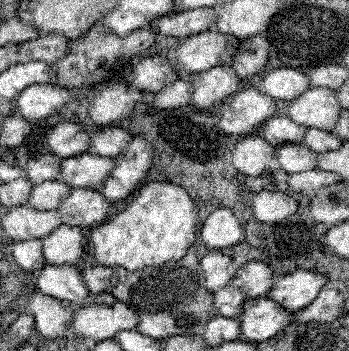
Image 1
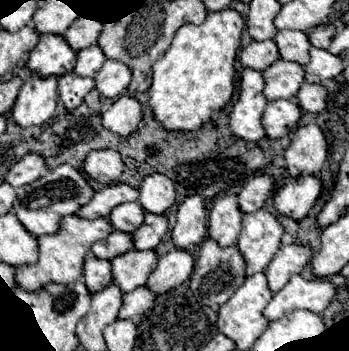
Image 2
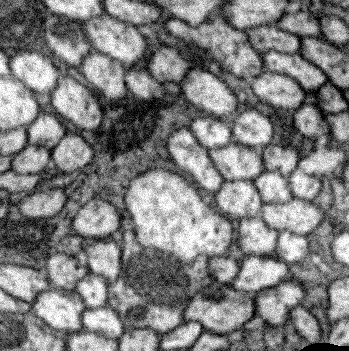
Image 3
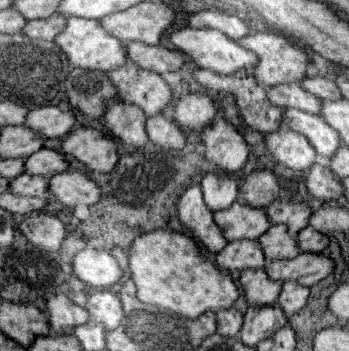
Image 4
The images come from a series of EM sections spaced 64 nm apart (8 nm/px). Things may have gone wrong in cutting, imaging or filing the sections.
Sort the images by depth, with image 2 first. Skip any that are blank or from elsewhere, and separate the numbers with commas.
2, 4, 3, 1

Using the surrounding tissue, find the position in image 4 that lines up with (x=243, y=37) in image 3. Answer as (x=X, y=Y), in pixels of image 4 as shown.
(x=258, y=91)

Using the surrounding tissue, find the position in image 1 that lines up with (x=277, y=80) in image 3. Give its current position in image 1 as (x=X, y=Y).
(x=35, y=90)

